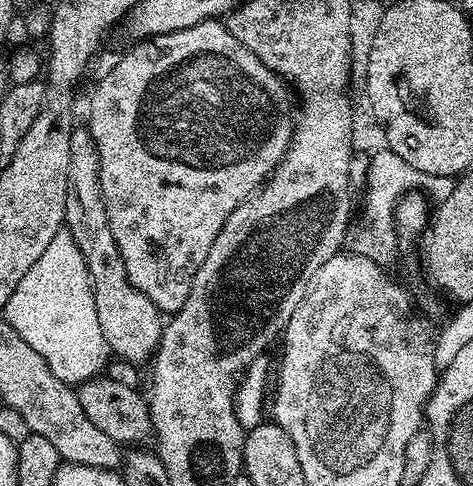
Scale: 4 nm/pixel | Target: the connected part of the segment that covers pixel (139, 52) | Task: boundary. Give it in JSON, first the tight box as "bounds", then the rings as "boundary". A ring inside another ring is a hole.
{"bounds":[89,19,296,313],"boundary":[[[206,19],[189,29],[181,29],[164,35],[153,35],[134,44],[132,51],[127,51],[115,63],[115,68],[100,81],[91,95],[91,124],[89,130],[97,145],[99,158],[99,180],[101,193],[105,201],[105,213],[109,217],[109,229],[113,229],[113,241],[117,241],[117,249],[121,253],[121,261],[125,261],[125,273],[129,281],[157,309],[164,313],[174,313],[185,305],[185,297],[189,297],[189,289],[193,285],[193,277],[197,269],[201,269],[201,261],[209,257],[209,249],[213,249],[213,241],[217,241],[217,233],[221,233],[221,225],[229,221],[229,213],[241,205],[251,194],[267,181],[275,171],[275,166],[282,161],[291,144],[291,135],[295,131],[296,120],[293,118],[293,91],[276,71],[271,71],[256,57],[252,51],[245,49],[233,33],[227,31],[226,22],[219,19]]]}

